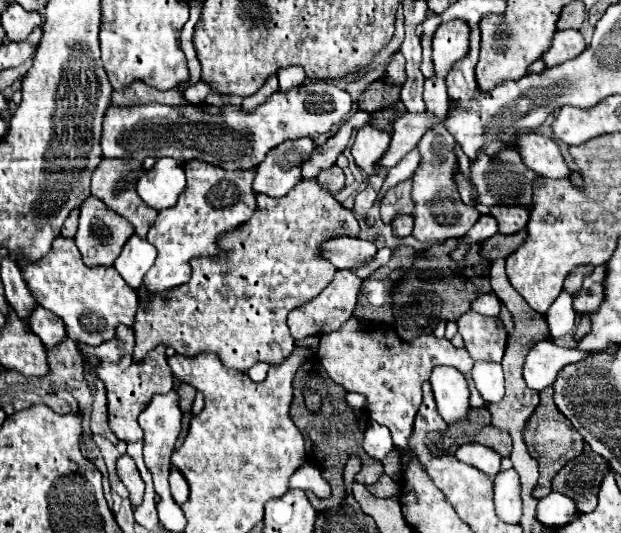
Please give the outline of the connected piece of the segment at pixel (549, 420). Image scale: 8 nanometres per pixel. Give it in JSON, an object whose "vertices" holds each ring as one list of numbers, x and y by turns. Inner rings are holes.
{"vertices":[[552,385,540,391,540,405,536,407,536,411,532,413,526,425,528,451,540,463,540,479,538,479,538,487,534,489,534,497,538,499,542,499,544,495,552,491,552,477,564,467,564,463,574,459,582,451,582,445,584,445,584,439,580,437,580,433,572,427,572,423,568,423,568,419,564,419,564,415,560,415,552,395,554,395]]}

